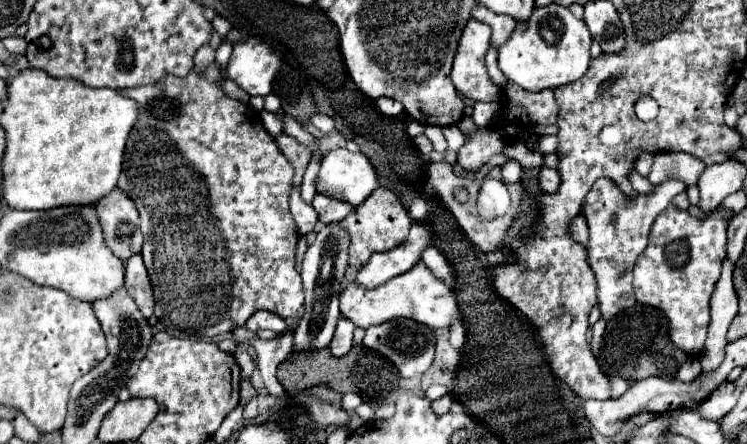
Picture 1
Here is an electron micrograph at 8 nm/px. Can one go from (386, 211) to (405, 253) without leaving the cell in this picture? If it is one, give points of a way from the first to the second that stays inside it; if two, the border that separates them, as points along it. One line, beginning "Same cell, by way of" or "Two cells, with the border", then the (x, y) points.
Two cells, with the border (361, 268), (371, 258), (371, 255), (390, 251), (404, 243), (409, 236), (412, 222)

